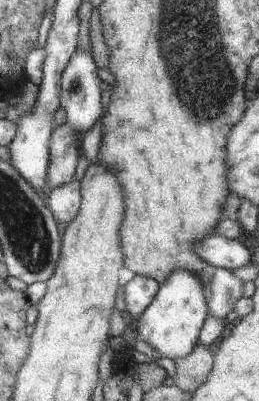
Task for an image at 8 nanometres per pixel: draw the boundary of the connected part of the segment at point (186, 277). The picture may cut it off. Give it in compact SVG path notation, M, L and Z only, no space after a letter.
M174 270L168 280L159 286L154 302L134 319L136 338L150 345L160 358L180 360L192 354L196 348L202 325L208 316L204 286L196 274L186 270Z

